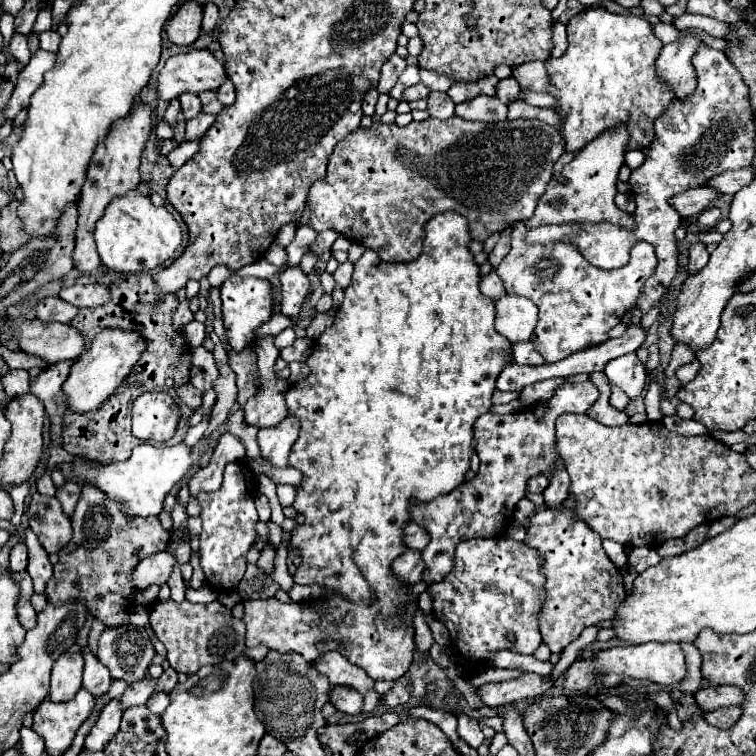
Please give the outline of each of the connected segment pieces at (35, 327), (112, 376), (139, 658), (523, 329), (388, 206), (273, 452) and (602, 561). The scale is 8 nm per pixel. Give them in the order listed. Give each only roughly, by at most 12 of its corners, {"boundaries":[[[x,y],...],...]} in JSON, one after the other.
{"boundaries":[[[21,325],[21,351],[49,363],[85,349],[73,325]],[[103,329],[63,383],[69,407],[97,409],[129,375],[147,341]],[[135,625],[103,631],[97,659],[127,685],[147,675],[155,647]],[[505,295],[495,303],[495,329],[511,345],[529,341],[537,307]],[[539,119],[373,123],[309,223],[415,261],[443,211],[485,241],[565,151]],[[289,415],[275,427],[259,429],[261,455],[287,467],[299,435],[299,419]],[[541,509],[543,643],[563,651],[613,619],[623,575],[571,509]]]}

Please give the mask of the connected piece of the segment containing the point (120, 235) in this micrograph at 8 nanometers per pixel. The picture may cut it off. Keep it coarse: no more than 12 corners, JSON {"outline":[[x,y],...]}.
{"outline":[[131,191],[95,225],[97,253],[117,273],[165,265],[181,227]]}

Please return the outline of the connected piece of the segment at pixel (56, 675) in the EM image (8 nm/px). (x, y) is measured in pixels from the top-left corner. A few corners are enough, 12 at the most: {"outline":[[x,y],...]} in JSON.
{"outline":[[63,653],[51,671],[49,699],[71,701],[81,689],[83,657]]}

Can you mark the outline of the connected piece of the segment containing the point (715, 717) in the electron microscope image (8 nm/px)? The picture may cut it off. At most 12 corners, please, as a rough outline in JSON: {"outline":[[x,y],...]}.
{"outline":[[741,707],[705,713],[707,723],[719,729],[733,727]]}

